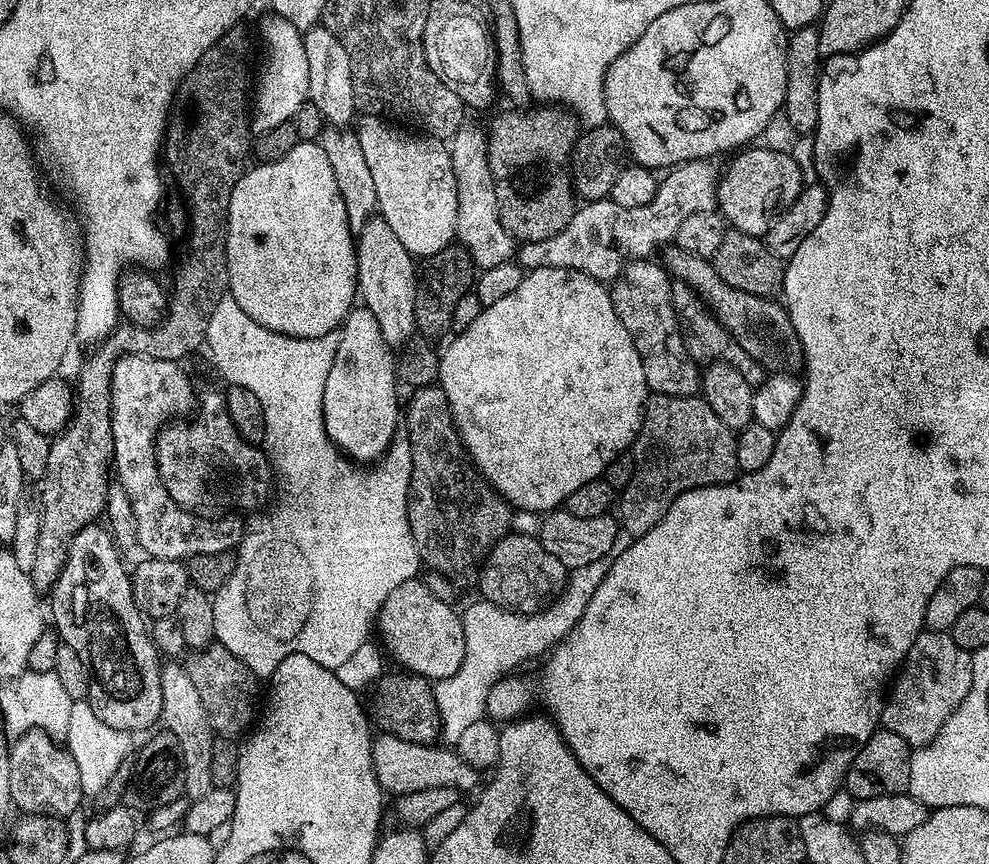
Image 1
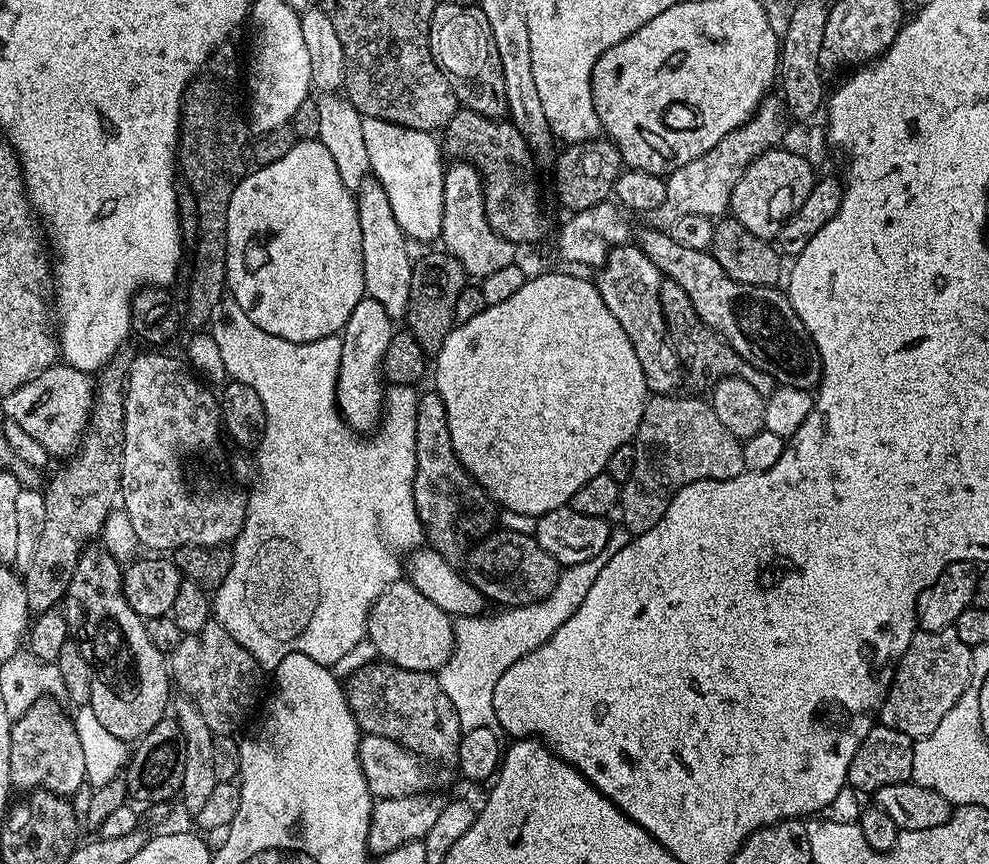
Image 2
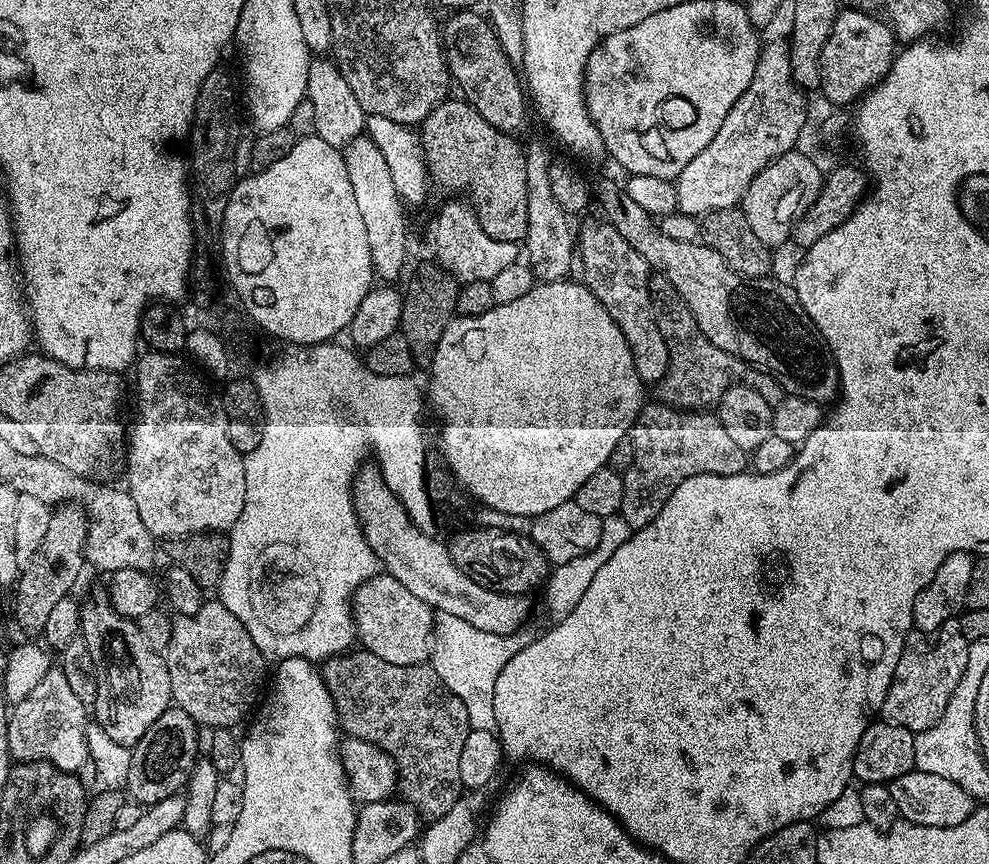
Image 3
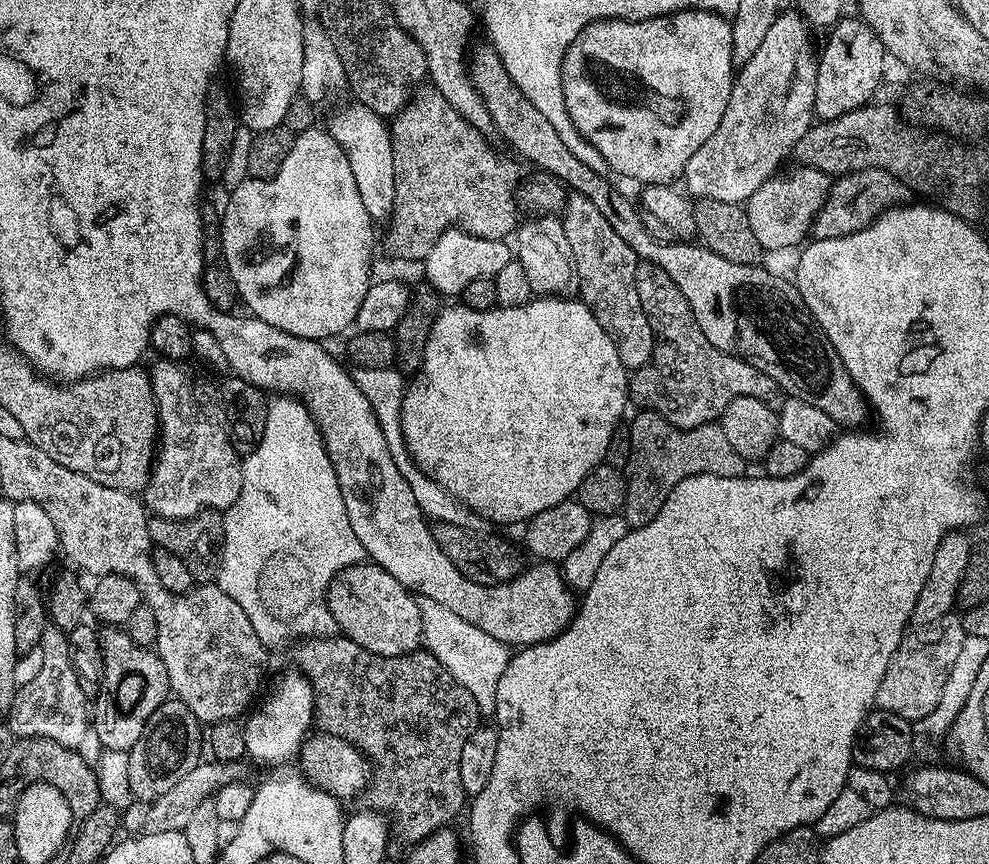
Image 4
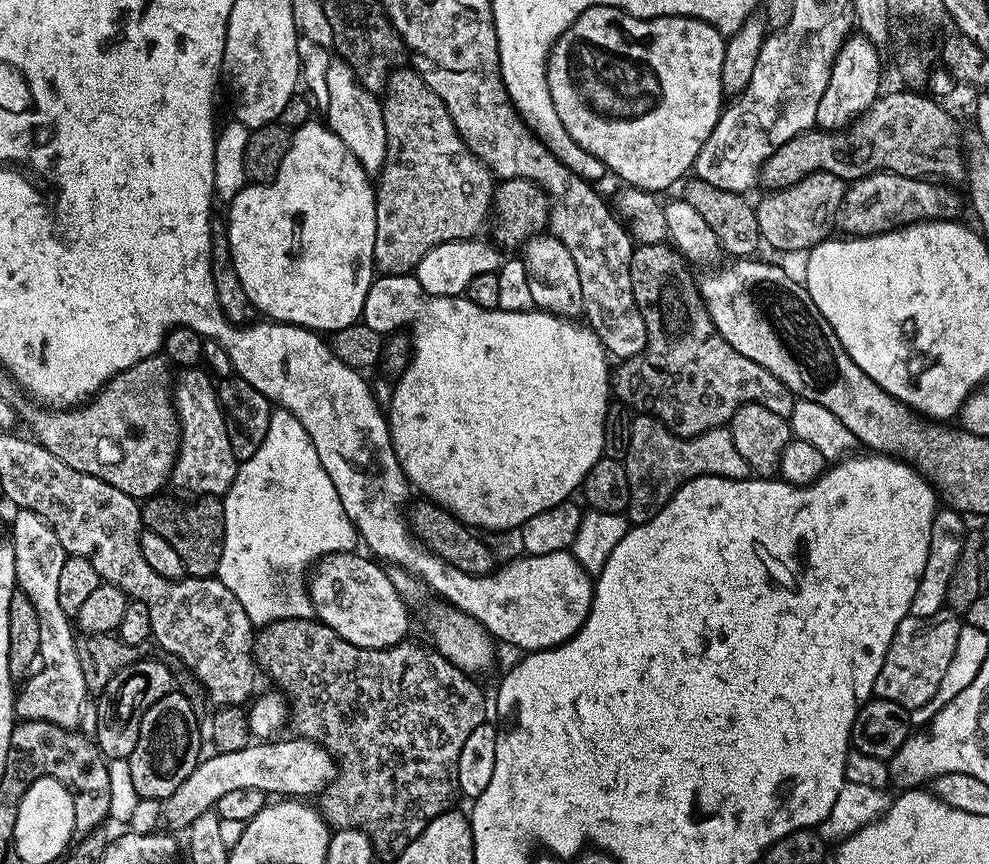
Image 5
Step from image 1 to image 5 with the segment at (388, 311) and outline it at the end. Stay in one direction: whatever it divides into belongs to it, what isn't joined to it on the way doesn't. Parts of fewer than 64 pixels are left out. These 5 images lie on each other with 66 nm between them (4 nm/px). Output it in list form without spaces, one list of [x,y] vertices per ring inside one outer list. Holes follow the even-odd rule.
[[[333,59],[322,78],[322,85],[328,91],[328,120],[326,127],[335,136],[342,138],[354,154],[364,171],[369,174],[379,173],[384,166],[386,156],[386,126],[384,125],[384,106],[373,92],[367,92],[358,82],[354,70],[343,60]]]

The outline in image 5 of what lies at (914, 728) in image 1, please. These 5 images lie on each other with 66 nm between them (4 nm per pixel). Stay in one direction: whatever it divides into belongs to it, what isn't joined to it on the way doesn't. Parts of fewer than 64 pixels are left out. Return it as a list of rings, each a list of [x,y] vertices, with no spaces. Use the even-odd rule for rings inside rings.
[[[951,610],[930,614],[926,618],[909,614],[898,626],[890,650],[886,650],[882,670],[878,670],[875,695],[906,710],[931,705],[940,689],[942,674],[946,674],[946,666],[950,666],[950,658],[954,658],[954,646],[958,646],[961,627],[961,617]]]

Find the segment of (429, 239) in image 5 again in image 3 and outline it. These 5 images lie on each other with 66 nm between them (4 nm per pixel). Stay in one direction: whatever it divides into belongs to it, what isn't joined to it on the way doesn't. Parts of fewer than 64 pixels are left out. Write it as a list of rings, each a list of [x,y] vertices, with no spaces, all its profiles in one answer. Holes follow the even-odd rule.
[[[445,99],[418,128],[431,183],[452,192],[448,194],[463,194],[490,238],[511,244],[523,241],[528,205],[524,148],[515,135],[490,126],[467,100],[452,99]]]

